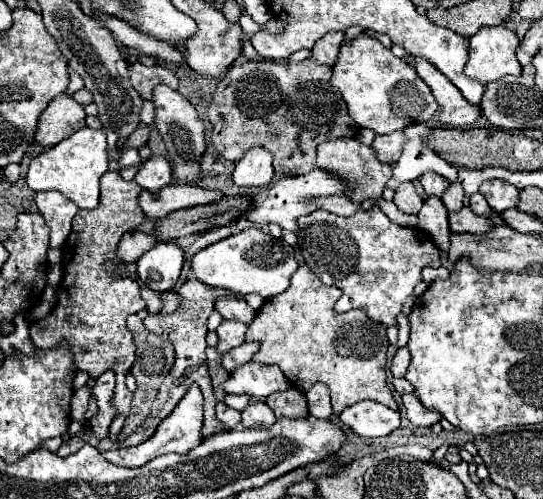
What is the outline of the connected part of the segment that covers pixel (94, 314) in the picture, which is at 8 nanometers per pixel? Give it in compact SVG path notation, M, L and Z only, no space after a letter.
M104 173L102 175L98 207L92 211L78 211L76 213L76 217L72 221L72 233L68 235L68 239L62 247L62 251L64 251L64 257L62 257L64 279L58 285L58 303L46 317L30 323L30 339L40 349L50 349L50 347L56 347L60 341L68 341L72 347L72 353L74 353L74 363L80 371L88 371L90 377L98 377L108 369L112 369L116 373L118 383L116 383L114 397L112 397L112 405L116 407L116 417L110 425L110 431L108 431L108 437L112 441L116 441L116 435L120 433L124 419L130 411L130 403L132 403L132 393L128 391L128 387L124 383L124 377L134 363L134 343L132 343L132 337L130 337L128 327L126 327L126 317L146 309L146 301L142 299L140 285L134 279L110 275L110 273L106 273L102 263L104 261L120 263L120 259L116 257L116 245L118 245L122 233L128 229L134 229L136 225L140 225L146 219L144 211L138 205L140 191L142 191L142 187L138 187L136 181L124 181L120 177L120 173Z

